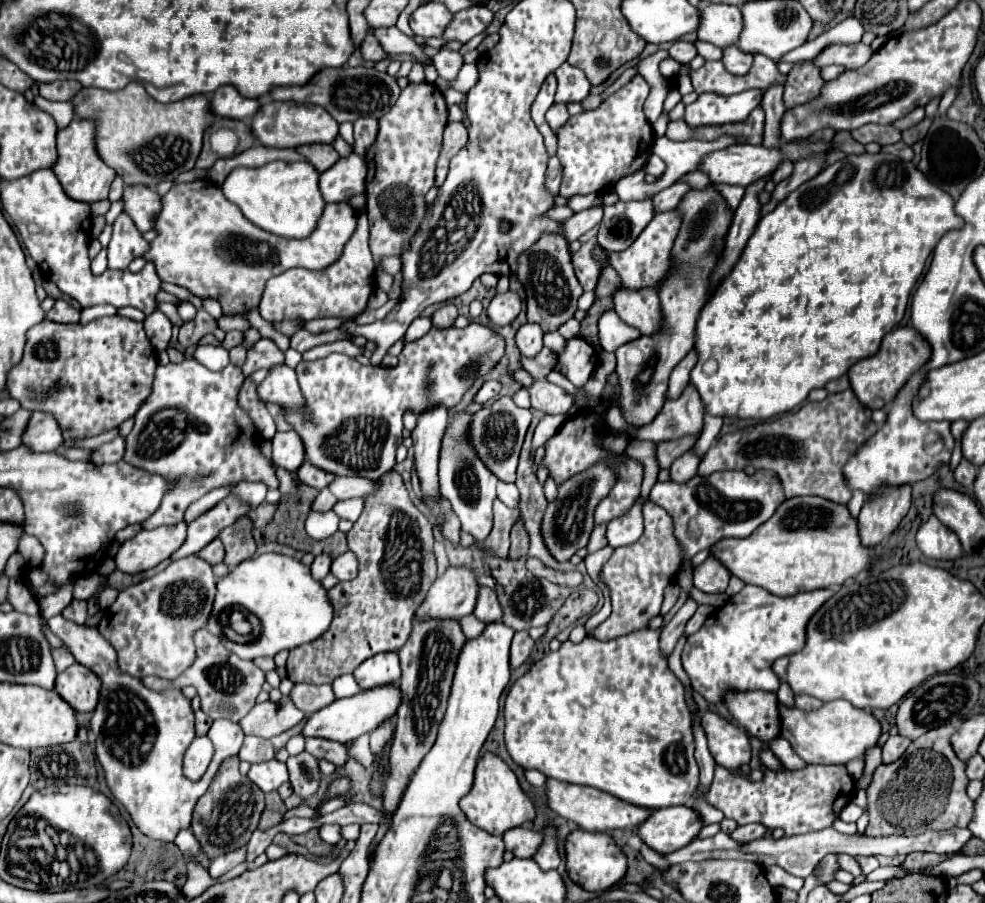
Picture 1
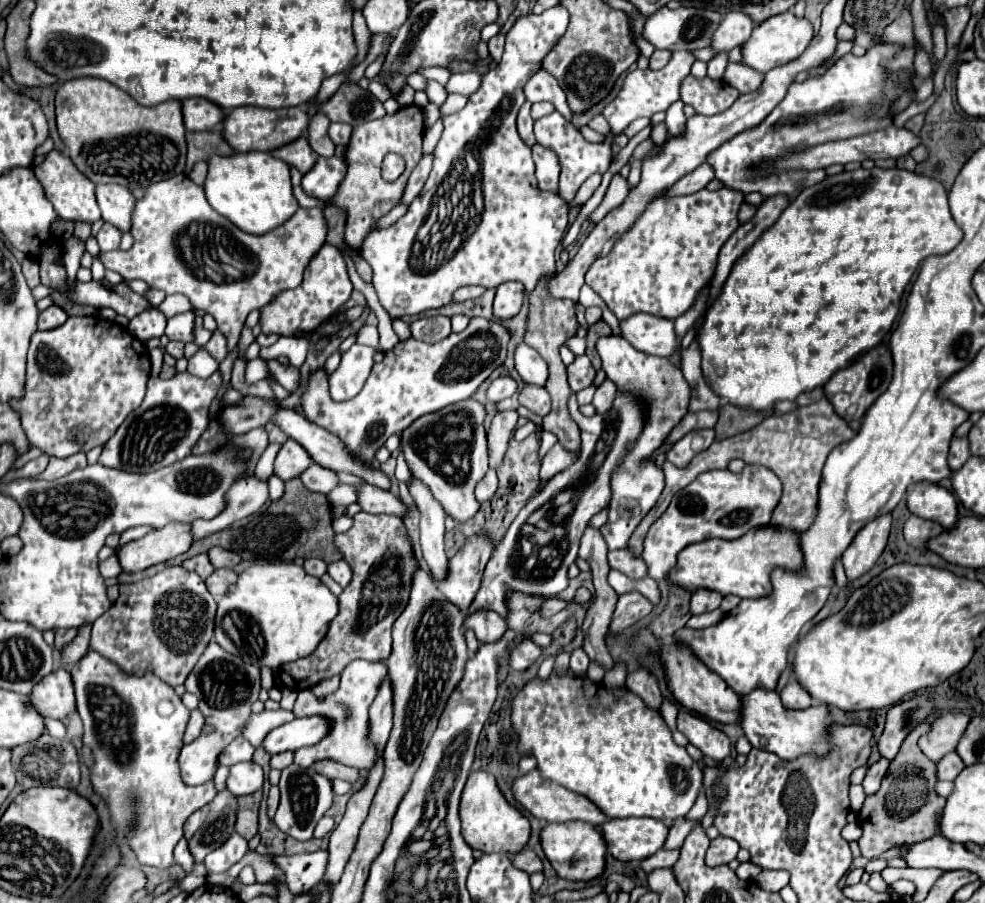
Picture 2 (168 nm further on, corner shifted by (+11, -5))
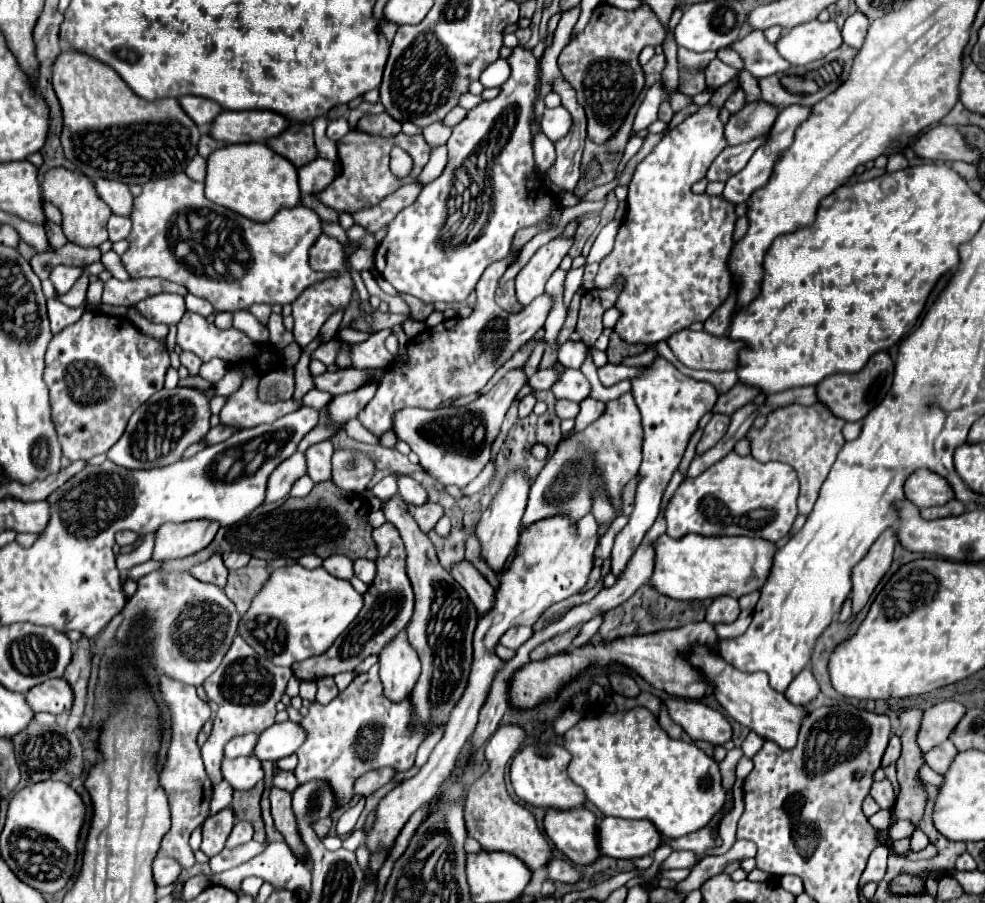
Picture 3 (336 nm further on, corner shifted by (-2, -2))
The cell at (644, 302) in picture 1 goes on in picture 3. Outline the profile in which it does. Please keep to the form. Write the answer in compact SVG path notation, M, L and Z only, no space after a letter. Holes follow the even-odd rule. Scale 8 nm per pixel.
M682 330L676 332L674 336L668 338L668 346L672 348L672 352L676 354L676 358L694 370L716 370L716 372L724 372L724 370L734 370L738 364L738 352L746 346L740 340L730 340L728 336L712 336L708 332L690 332L690 330Z

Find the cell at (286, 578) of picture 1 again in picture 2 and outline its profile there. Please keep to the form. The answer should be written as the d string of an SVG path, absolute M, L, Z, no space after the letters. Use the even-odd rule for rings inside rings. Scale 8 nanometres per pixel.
M295 563L251 565L249 569L239 573L237 581L231 583L227 593L221 597L213 633L215 641L225 651L241 655L229 635L221 629L221 619L233 609L239 609L241 613L253 617L265 639L265 653L259 659L253 659L253 663L279 669L281 665L307 657L315 651L315 647L327 633L329 621L337 615L337 597L317 577L307 575L305 569Z

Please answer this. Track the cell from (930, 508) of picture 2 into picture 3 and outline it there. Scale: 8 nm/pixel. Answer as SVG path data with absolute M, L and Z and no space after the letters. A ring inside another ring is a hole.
M916 470L904 482L904 496L918 508L930 508L946 504L954 498L950 484L930 470Z

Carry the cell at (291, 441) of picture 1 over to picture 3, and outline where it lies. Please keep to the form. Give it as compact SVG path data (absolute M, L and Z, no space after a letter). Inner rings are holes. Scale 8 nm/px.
M320 442L306 450L306 462L308 462L308 476L320 484L332 478L332 464L330 458L334 454L332 442Z

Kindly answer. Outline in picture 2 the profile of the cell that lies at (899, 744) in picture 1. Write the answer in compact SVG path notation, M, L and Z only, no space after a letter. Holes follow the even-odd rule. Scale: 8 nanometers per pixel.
M881 757L877 763L873 763L873 765L867 769L867 775L865 775L865 779L863 779L863 789L865 789L867 795L871 795L871 793L875 793L875 791L879 789L881 779L883 779L883 775L885 775L889 763L891 763L889 759L883 759L883 757Z

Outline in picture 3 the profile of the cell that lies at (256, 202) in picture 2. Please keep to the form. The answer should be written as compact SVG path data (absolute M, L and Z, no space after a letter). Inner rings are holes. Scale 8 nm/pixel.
M264 142L228 144L214 150L206 158L204 194L214 204L230 208L244 218L256 222L268 222L280 208L292 208L300 204L298 172L290 160L276 156Z

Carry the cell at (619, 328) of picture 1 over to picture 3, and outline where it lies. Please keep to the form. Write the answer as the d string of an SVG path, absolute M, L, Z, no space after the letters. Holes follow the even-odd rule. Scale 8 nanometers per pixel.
M656 358L648 366L644 376L632 380L632 396L642 414L642 428L644 428L642 456L644 460L638 472L642 478L636 488L634 512L626 528L616 536L616 542L612 548L612 574L614 576L620 576L620 572L624 572L624 568L628 566L628 560L632 558L632 552L636 552L636 548L640 546L640 540L644 540L644 532L652 528L658 516L662 492L666 490L674 470L678 468L692 434L698 430L700 418L706 412L710 412L718 400L718 392L710 382L698 382L694 378L684 376L666 358Z

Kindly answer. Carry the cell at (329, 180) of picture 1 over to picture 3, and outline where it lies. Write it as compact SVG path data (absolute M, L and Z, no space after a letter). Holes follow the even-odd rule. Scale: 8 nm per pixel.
M316 158L312 164L304 164L298 168L298 184L302 194L316 194L324 190L334 180L334 162Z

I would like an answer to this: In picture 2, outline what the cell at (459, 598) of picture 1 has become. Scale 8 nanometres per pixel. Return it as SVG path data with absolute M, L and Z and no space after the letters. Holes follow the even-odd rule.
M473 537L467 541L461 551L449 559L447 575L437 579L437 587L449 603L455 603L467 613L475 591L479 591L481 575L491 557L491 543L485 537Z

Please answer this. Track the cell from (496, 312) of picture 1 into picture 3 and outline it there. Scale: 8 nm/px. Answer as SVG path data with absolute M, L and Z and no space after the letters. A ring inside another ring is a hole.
M554 238L552 242L538 248L528 266L516 276L516 296L522 306L544 294L544 286L552 272L560 266L568 250L572 248L574 238Z

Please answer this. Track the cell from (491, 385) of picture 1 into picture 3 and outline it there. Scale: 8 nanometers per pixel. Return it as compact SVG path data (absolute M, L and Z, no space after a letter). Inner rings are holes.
M546 368L546 370L540 370L536 372L532 378L530 378L530 386L534 390L550 390L552 384L556 382L556 376L558 376L558 370L556 368Z

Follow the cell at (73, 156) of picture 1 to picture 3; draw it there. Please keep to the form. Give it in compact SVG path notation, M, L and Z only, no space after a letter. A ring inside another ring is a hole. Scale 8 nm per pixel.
M52 168L44 176L42 196L62 212L62 230L68 242L74 242L84 248L92 248L108 240L106 222L112 210L108 208L108 204L100 200L100 196L94 190L94 184L88 178L80 176L78 172L70 172L66 168Z

